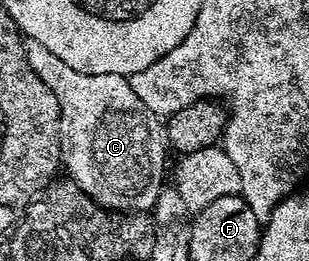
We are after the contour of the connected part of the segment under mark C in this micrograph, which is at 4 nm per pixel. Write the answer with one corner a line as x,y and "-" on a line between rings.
23,39
24,51
26,52
26,60
30,60
30,68
34,68
34,76
38,76
38,80
42,80
42,84
46,84
46,88
50,88
50,92
54,92
54,96
60,105
60,161
63,169
68,169
67,177
73,182
77,182
82,188
82,192
86,192
93,202
107,208
112,212
148,212
156,205
158,196
162,189
162,181
160,182
160,165
164,162
164,150
166,151
166,139
162,129
162,122
157,115
152,114
146,104
142,104
142,100
138,100
138,95
134,93
134,88
130,88
128,78
122,74
87,74
86,72
78,72
74,68
70,68
70,64
62,64
62,60
58,60
58,56
54,56
54,52
50,52
47,48
42,48
42,44
38,44
38,40

